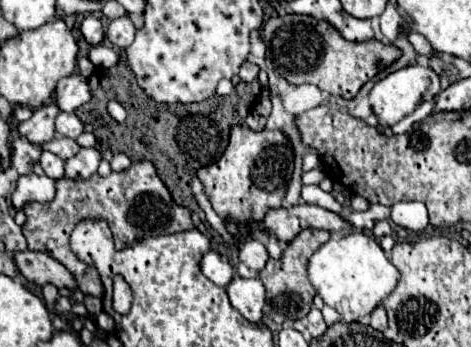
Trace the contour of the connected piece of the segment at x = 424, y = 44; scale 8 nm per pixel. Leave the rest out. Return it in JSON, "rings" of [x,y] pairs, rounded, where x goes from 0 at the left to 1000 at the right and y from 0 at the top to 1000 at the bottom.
{"rings":[[[873,92],[864,110],[868,110],[868,121],[877,127],[877,138],[881,138],[894,161],[902,161],[902,167],[924,161],[924,156],[915,156],[915,127],[911,127],[911,115],[902,115],[902,104],[894,104],[894,98],[885,98],[885,92]]]}

